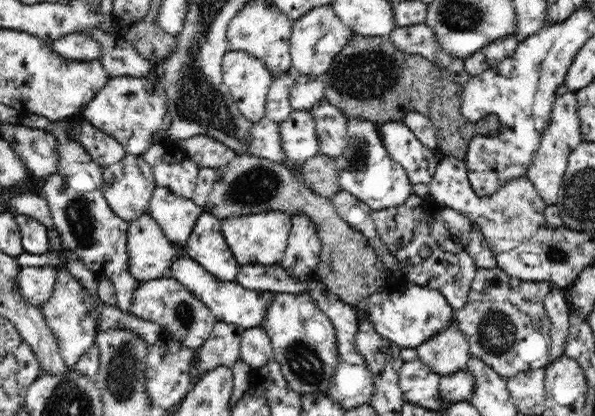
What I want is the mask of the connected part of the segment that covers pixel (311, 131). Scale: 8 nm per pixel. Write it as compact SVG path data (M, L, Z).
M293 110L280 124L281 145L290 165L303 164L321 153L312 113Z

